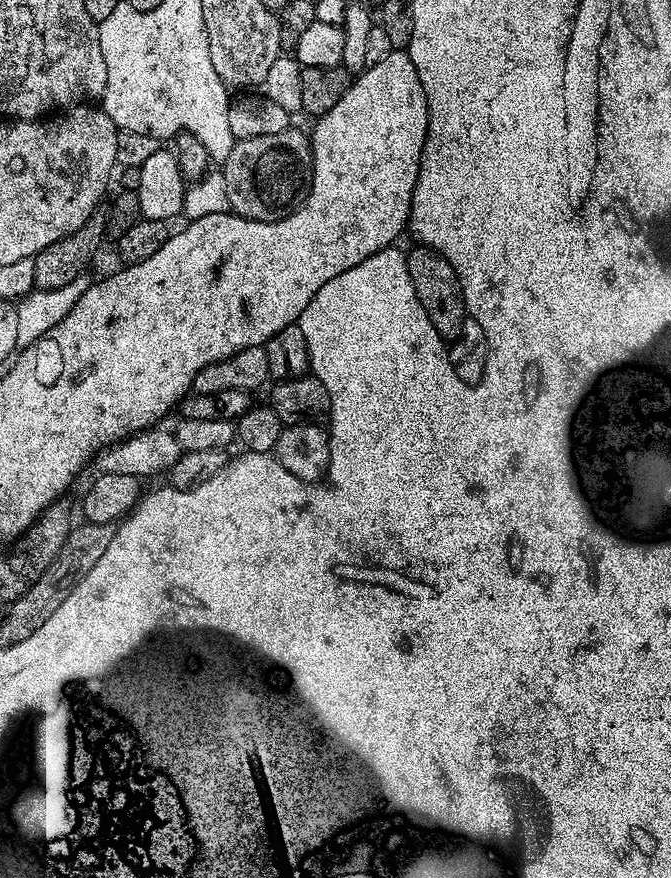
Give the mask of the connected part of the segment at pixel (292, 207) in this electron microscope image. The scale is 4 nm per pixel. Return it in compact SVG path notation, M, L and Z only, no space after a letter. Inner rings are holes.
M284 126L274 134L237 140L228 157L222 161L226 191L230 197L230 209L237 216L258 222L274 222L297 212L308 197L308 192L312 189L312 141L307 131L299 132L292 127Z

